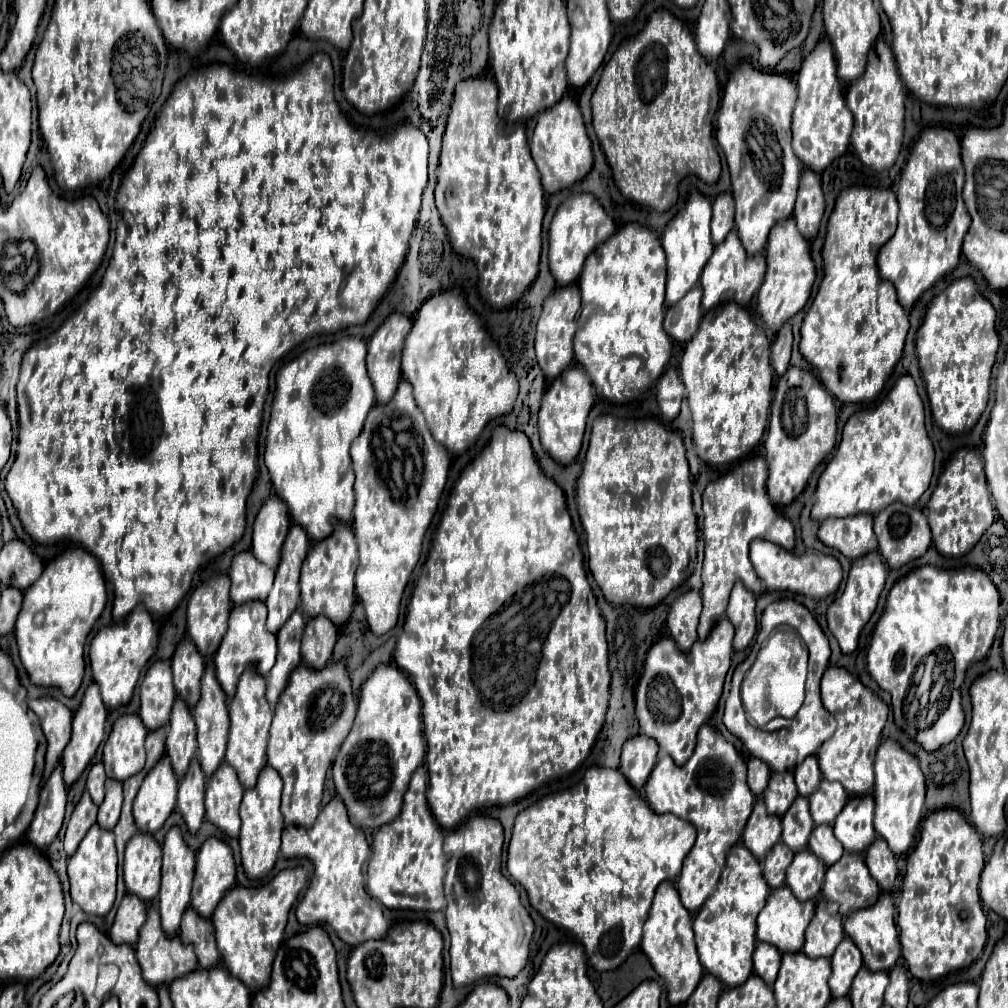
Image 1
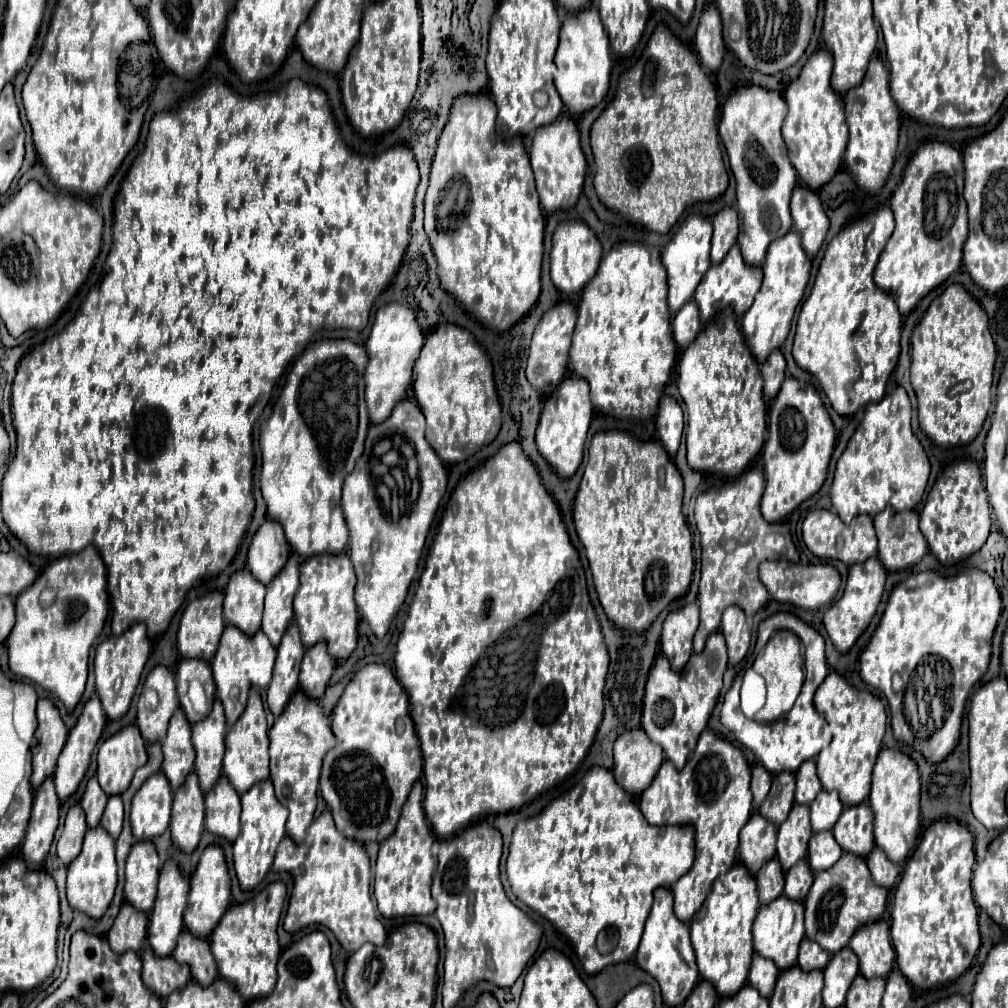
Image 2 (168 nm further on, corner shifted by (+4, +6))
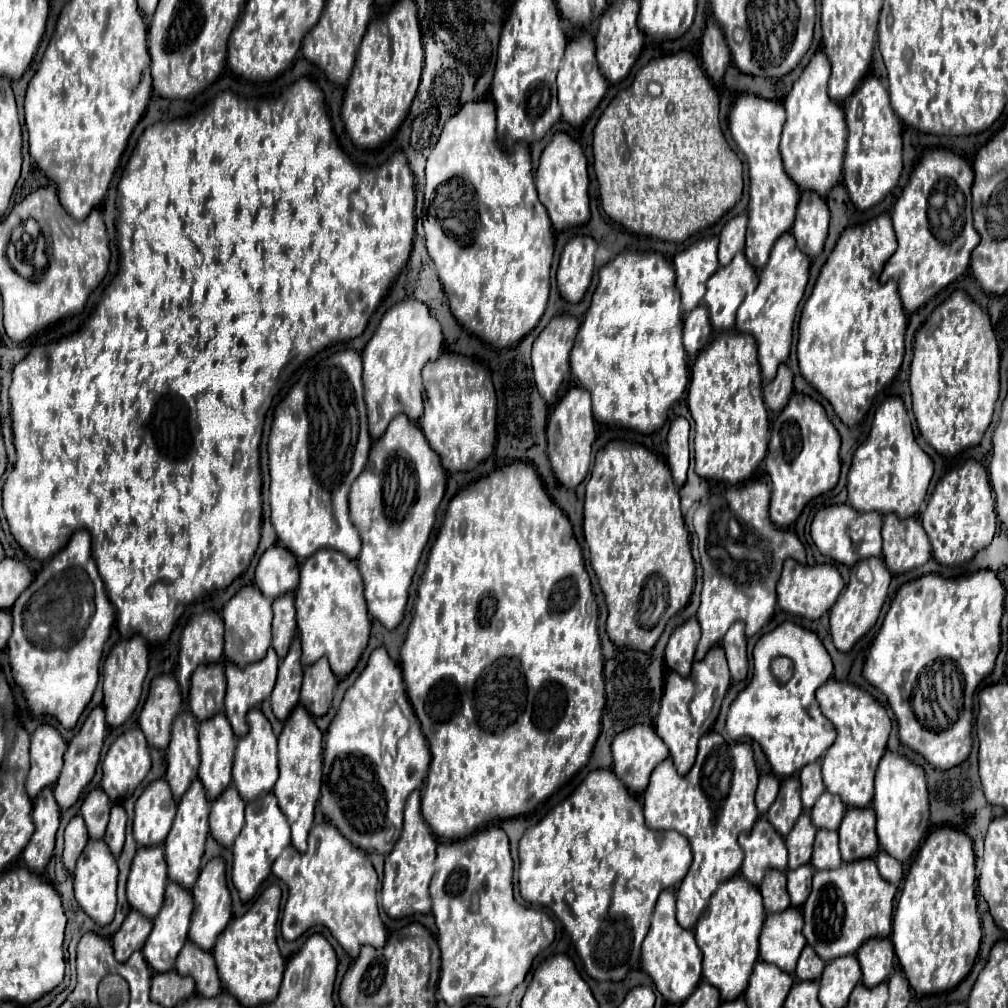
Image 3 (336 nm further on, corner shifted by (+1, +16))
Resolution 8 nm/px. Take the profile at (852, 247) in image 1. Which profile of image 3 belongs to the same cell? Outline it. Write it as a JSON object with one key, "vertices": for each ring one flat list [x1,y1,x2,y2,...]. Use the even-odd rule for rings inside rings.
{"vertices":[[889,214,847,228,803,308,797,344,801,374,849,428,869,414,877,394,893,382,903,362,907,314,901,306,897,284,879,282,883,266,895,248,897,240]]}

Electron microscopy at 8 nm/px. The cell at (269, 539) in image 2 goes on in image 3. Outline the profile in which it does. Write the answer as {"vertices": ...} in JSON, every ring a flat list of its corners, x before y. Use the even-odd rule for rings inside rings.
{"vertices":[[281,546,269,548,259,560,259,566,255,572,255,586,269,600,275,600,283,594,295,592,299,586,297,558]]}

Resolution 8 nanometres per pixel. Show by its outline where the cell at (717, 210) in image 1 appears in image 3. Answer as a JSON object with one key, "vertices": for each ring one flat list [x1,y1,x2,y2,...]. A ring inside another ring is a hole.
{"vertices":[[735,216,725,224,721,230,721,244,719,244,719,262,727,266,737,252,745,248,745,230,747,230,747,216]]}

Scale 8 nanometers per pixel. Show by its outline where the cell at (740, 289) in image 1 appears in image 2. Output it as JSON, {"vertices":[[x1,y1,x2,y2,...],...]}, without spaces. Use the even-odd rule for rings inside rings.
{"vertices":[[738,244,732,246,732,250,726,254,724,262,712,264,712,270,708,270,708,274,704,274,704,282,700,282,700,290,696,290,694,302,700,308,700,320,708,322,708,318,718,314,728,304,732,306,736,316,742,316,748,310,748,306,752,306,754,296,760,290,760,282,762,282,762,268,748,266,740,254,740,246]]}

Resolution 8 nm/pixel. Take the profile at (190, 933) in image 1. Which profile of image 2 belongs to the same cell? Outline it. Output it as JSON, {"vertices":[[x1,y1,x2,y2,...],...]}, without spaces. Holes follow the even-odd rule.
{"vertices":[[188,928,182,930,172,956,180,964,190,964,192,978,196,982,200,982,202,986,208,986,218,976,216,960,212,958,212,950,208,946,208,940,194,936]]}

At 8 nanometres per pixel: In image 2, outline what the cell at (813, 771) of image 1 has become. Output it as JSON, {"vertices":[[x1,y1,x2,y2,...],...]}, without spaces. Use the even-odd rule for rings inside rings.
{"vertices":[[804,762,804,766,800,766,800,770,796,772,796,802,810,804,820,790,822,784,816,774,816,762]]}

